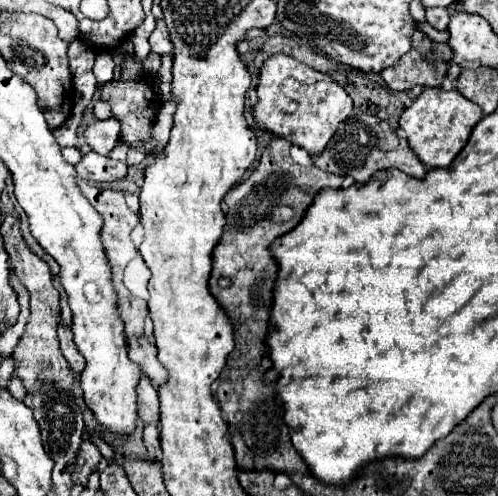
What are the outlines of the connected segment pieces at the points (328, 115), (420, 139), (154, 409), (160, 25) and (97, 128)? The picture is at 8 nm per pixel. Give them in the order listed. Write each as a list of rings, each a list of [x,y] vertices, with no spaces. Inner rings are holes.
[[[270,56],[260,68],[260,82],[256,88],[258,102],[252,108],[254,120],[274,136],[304,148],[310,156],[320,154],[336,128],[350,116],[352,98],[328,74],[322,74],[290,56]]]
[[[426,88],[400,116],[400,128],[408,134],[408,144],[428,168],[448,168],[466,146],[472,128],[480,122],[482,110],[456,90]]]
[[[142,376],[138,384],[138,414],[144,424],[154,424],[156,428],[160,426],[160,404],[158,404],[158,390],[146,376]]]
[[[158,20],[156,22],[156,30],[150,36],[150,50],[154,54],[158,54],[158,56],[164,56],[164,54],[170,54],[172,52],[172,42],[170,42],[170,36],[166,32],[164,20]]]
[[[108,118],[104,122],[94,122],[86,128],[84,136],[86,142],[90,144],[90,148],[102,156],[108,156],[112,152],[112,148],[118,144],[120,138],[120,130],[122,130],[122,122],[116,118]]]

